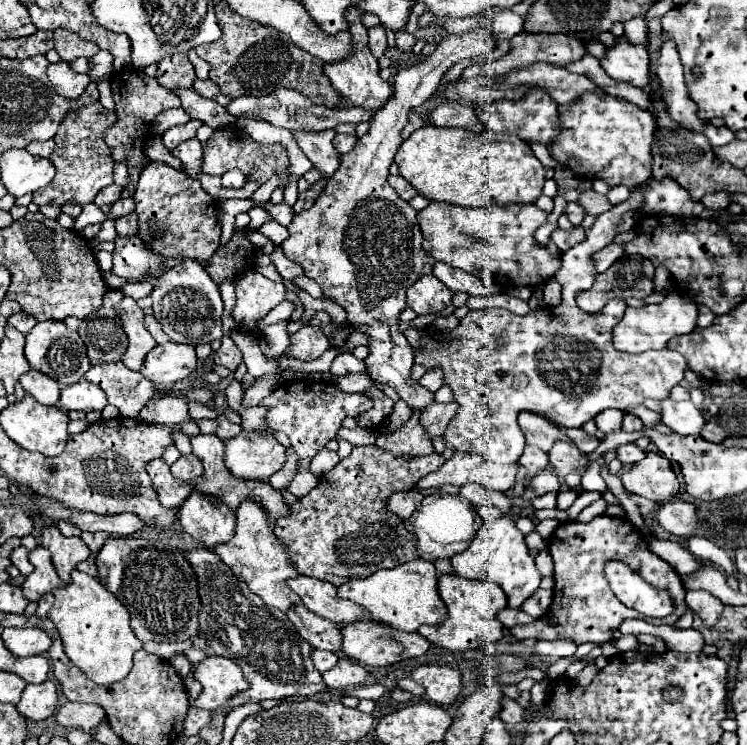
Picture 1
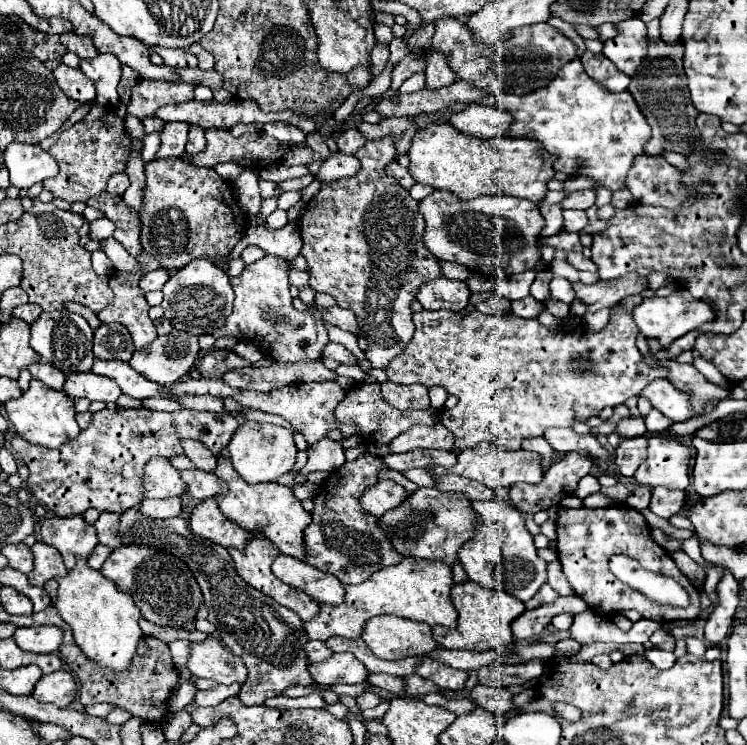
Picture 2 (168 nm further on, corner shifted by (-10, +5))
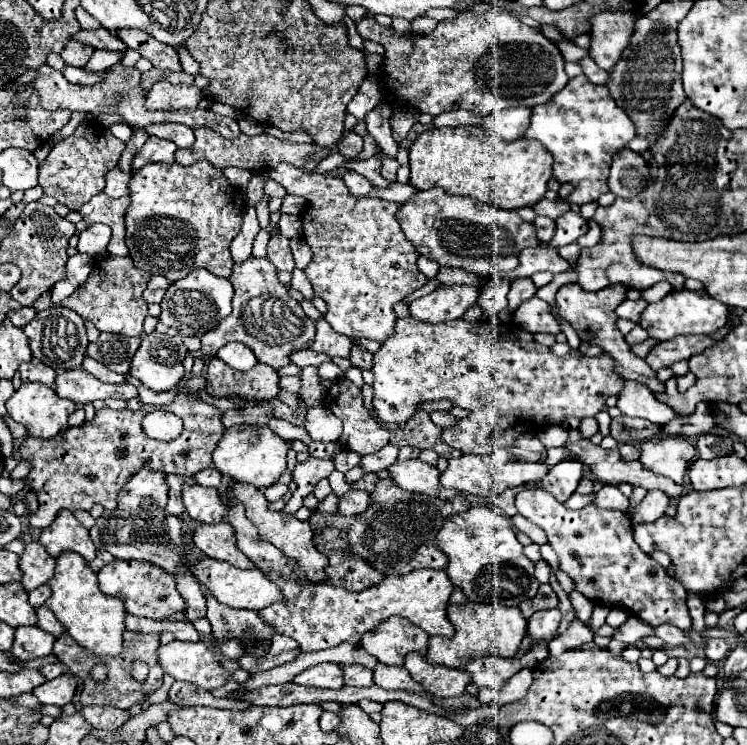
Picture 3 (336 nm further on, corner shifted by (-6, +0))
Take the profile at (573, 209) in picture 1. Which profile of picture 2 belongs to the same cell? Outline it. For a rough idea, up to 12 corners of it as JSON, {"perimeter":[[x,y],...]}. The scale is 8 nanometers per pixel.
{"perimeter":[[565,210],[565,230],[581,232],[587,226],[583,210]]}

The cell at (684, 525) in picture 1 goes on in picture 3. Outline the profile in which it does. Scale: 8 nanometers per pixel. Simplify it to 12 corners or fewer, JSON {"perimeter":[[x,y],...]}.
{"perimeter":[[649,491],[633,511],[633,525],[653,523],[671,499]]}

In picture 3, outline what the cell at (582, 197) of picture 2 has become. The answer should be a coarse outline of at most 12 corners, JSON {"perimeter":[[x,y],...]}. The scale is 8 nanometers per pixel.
{"perimeter":[[543,197],[533,211],[557,219],[569,211],[569,203]]}

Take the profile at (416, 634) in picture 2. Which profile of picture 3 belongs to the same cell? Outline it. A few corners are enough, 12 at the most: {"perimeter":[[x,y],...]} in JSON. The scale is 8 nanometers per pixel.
{"perimeter":[[389,617],[361,637],[385,665],[427,653],[429,637],[403,617]]}

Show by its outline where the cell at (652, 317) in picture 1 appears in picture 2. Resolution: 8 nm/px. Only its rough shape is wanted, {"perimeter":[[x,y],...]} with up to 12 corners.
{"perimeter":[[677,288],[645,298],[633,318],[647,340],[667,348],[711,322],[711,306]]}

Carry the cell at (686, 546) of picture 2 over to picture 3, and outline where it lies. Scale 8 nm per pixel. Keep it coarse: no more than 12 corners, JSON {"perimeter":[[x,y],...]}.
{"perimeter":[[707,639],[705,657],[723,661],[727,643],[723,639]]}

